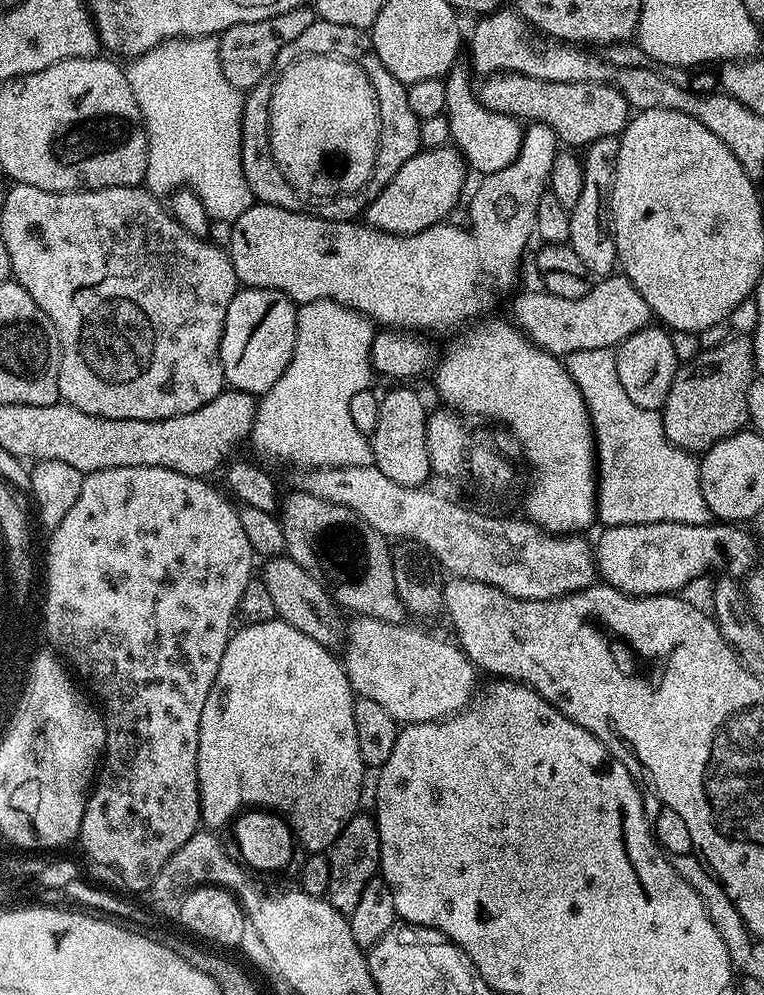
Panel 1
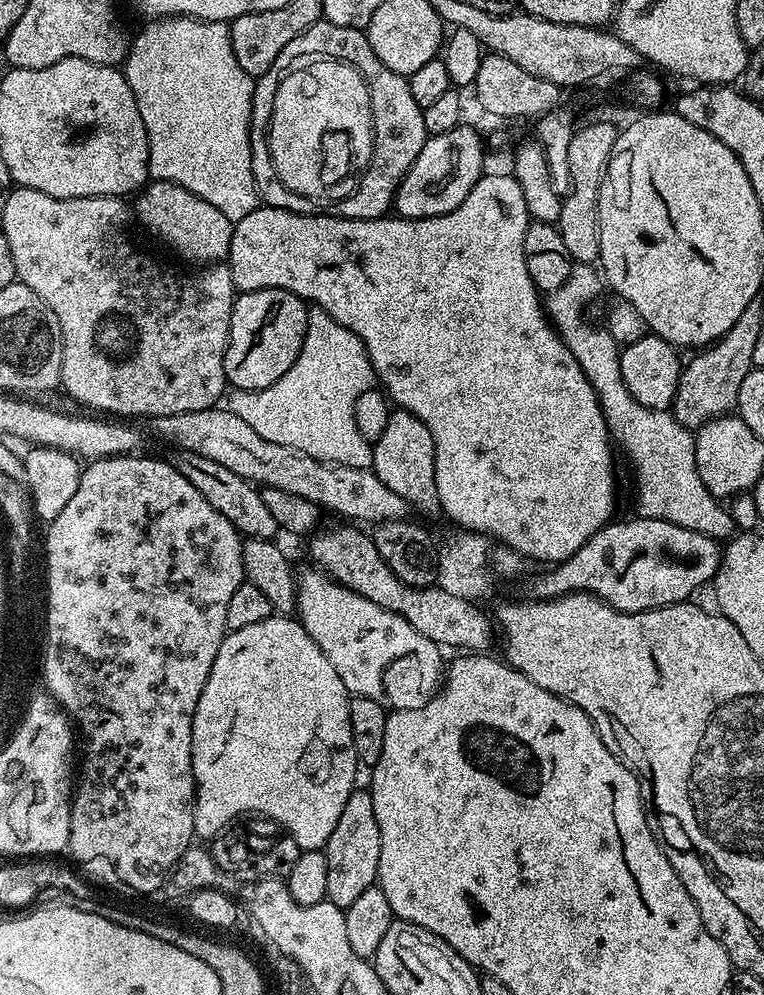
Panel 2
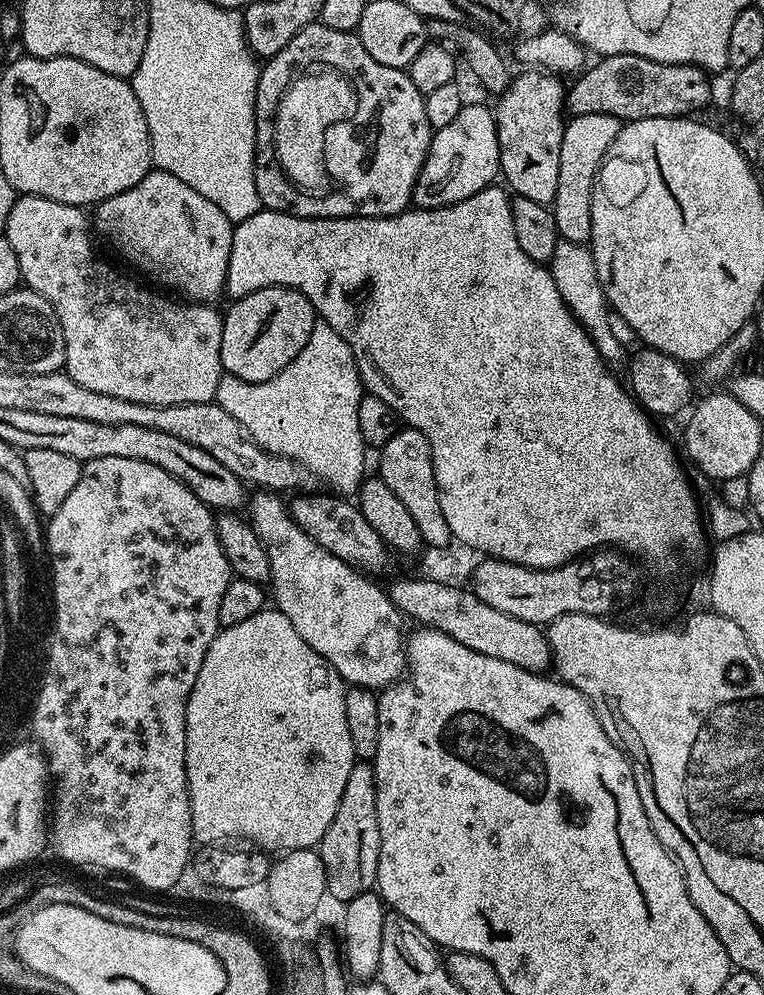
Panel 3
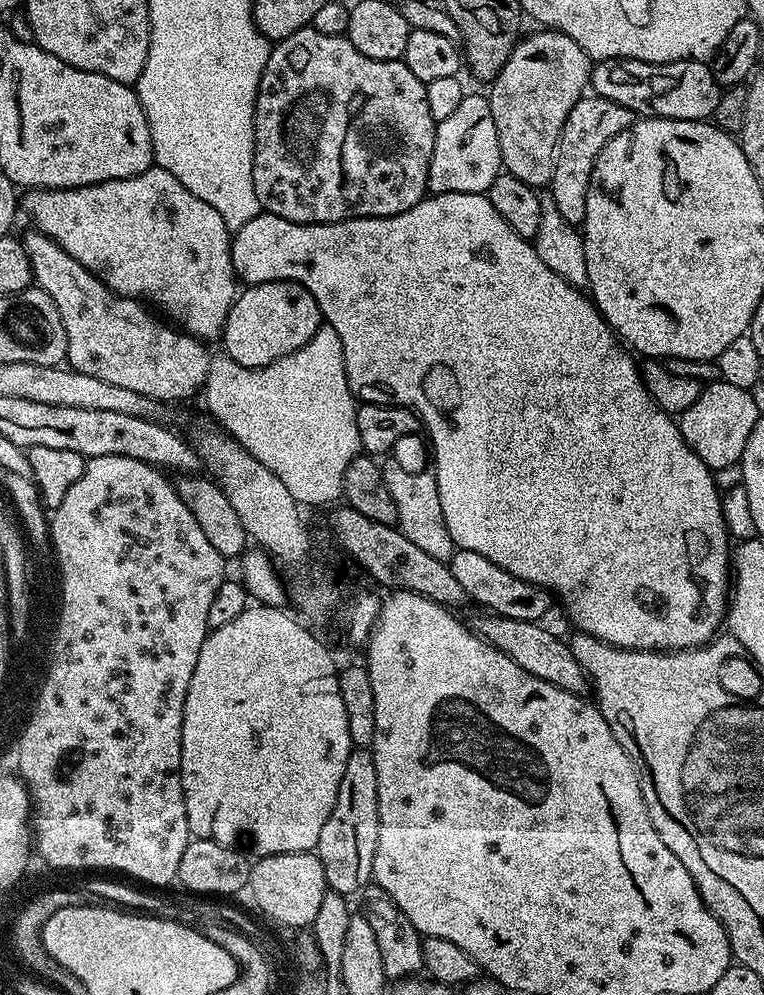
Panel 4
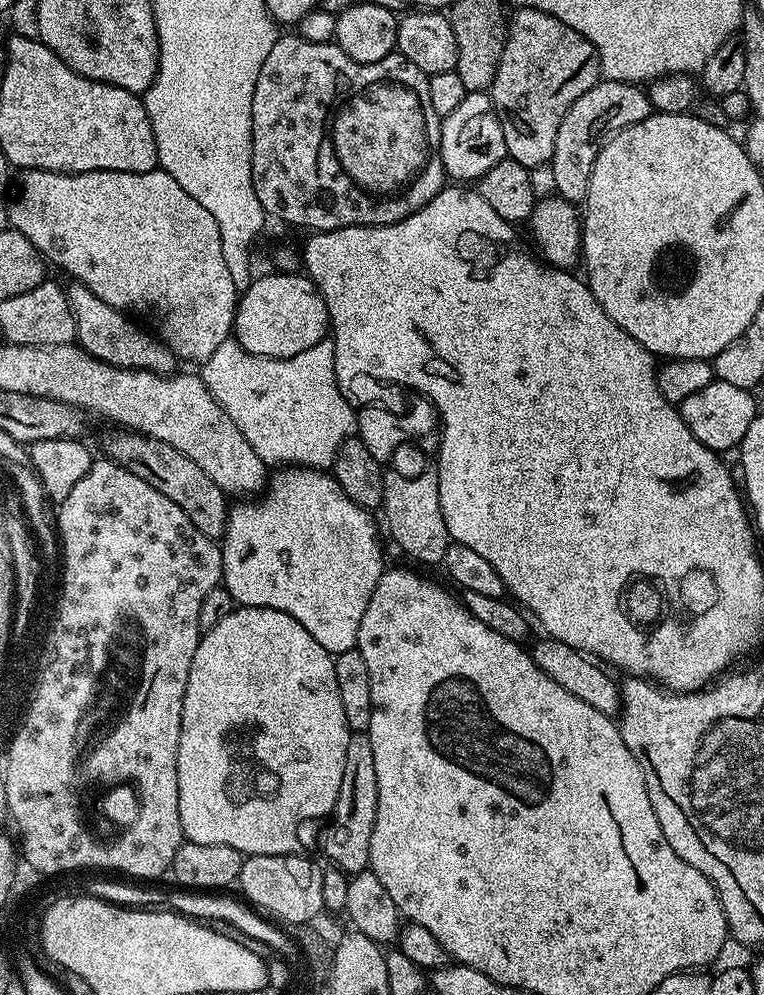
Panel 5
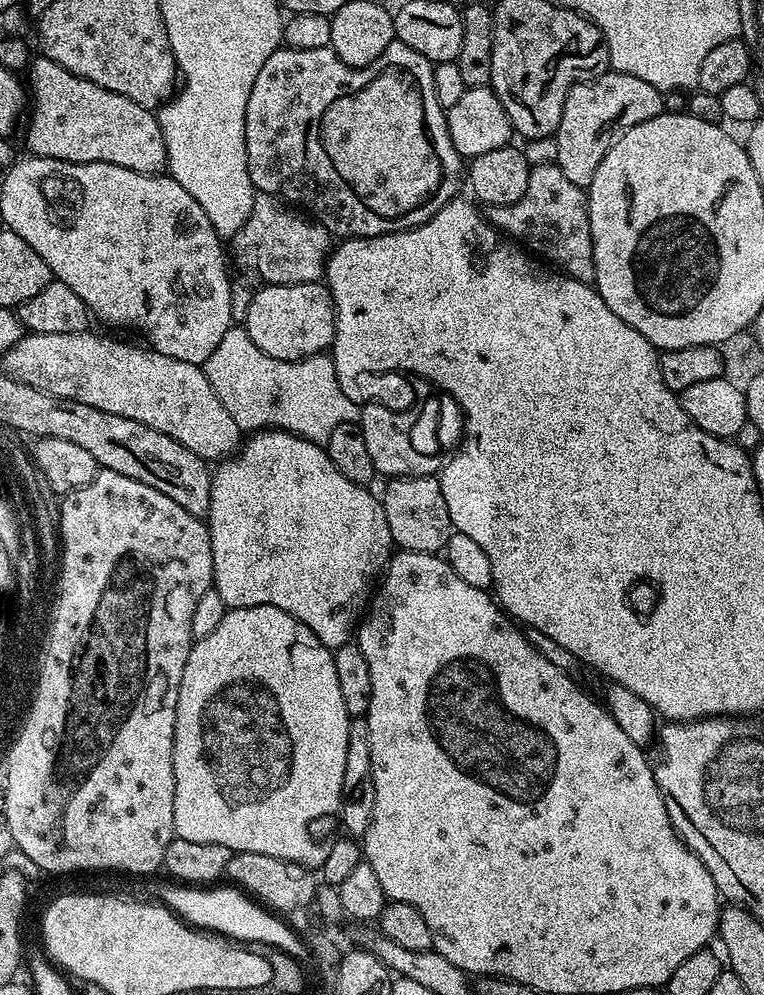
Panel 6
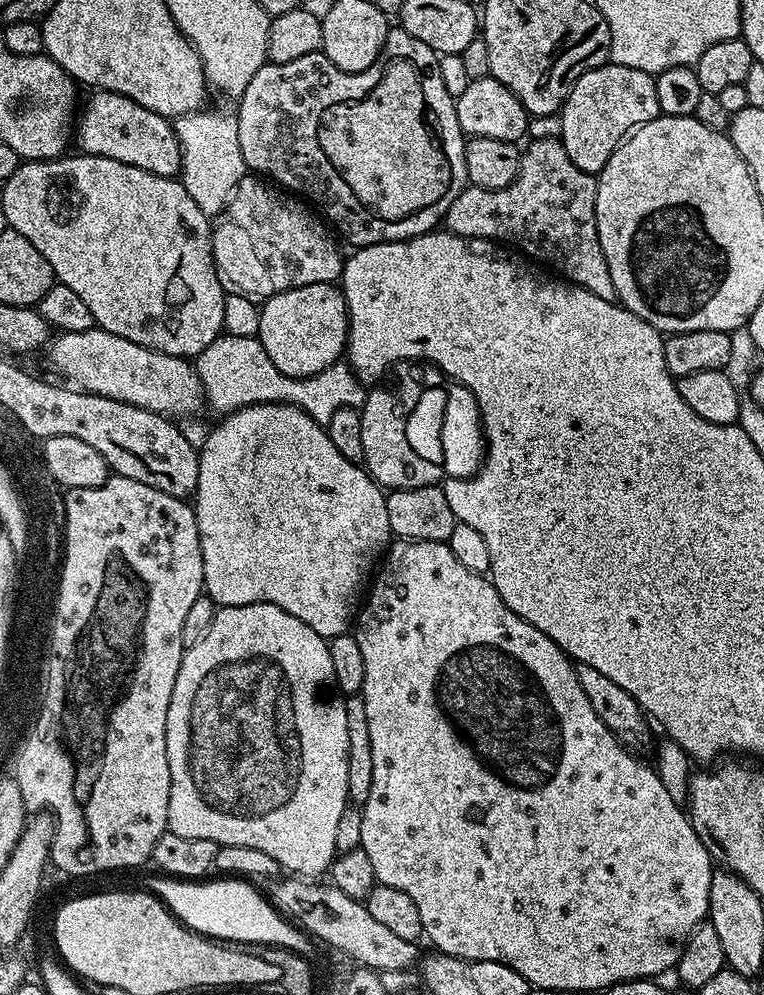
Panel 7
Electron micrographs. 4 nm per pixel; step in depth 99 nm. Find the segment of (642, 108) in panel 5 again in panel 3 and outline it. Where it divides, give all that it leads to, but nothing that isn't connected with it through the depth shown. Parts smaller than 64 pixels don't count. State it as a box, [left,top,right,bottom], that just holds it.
[550,113,622,244]

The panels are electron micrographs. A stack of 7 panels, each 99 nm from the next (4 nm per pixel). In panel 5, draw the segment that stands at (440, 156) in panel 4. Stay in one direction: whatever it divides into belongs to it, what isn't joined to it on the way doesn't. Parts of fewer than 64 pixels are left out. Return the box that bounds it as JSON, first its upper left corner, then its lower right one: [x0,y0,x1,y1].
[440,92,508,182]

